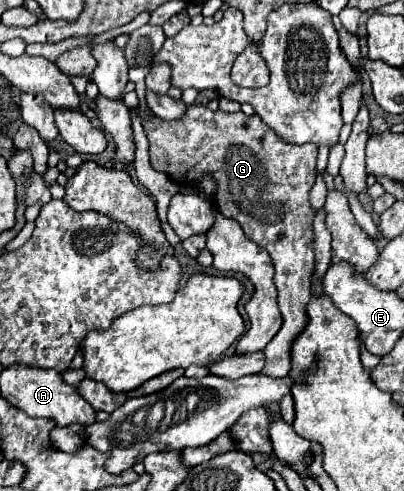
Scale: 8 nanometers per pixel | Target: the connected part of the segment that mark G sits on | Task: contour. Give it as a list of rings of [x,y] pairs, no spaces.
[[[191,104],[183,118],[175,122],[149,116],[141,108],[139,118],[149,140],[153,170],[167,174],[177,184],[187,182],[189,186],[197,186],[209,174],[217,184],[215,208],[225,218],[239,222],[245,236],[269,252],[275,266],[277,304],[283,326],[263,350],[265,366],[261,374],[271,378],[287,376],[291,368],[289,348],[307,324],[305,306],[311,298],[311,274],[315,268],[313,218],[317,210],[309,204],[309,190],[315,184],[317,146],[283,142],[259,116],[211,112],[199,104]]]

